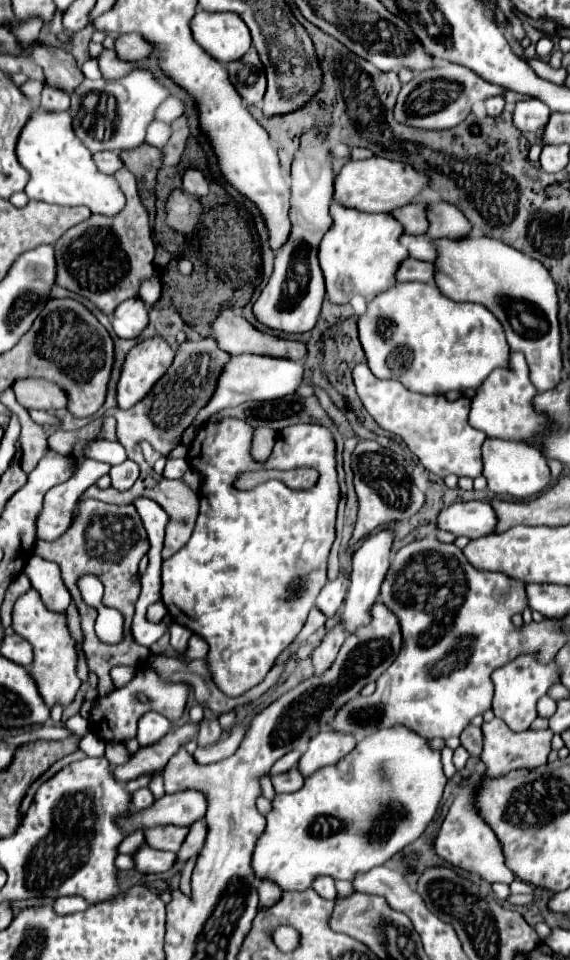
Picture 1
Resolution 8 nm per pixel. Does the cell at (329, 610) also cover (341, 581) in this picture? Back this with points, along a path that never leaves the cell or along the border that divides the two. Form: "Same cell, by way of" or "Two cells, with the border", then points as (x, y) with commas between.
Same cell, by way of (335, 595)

